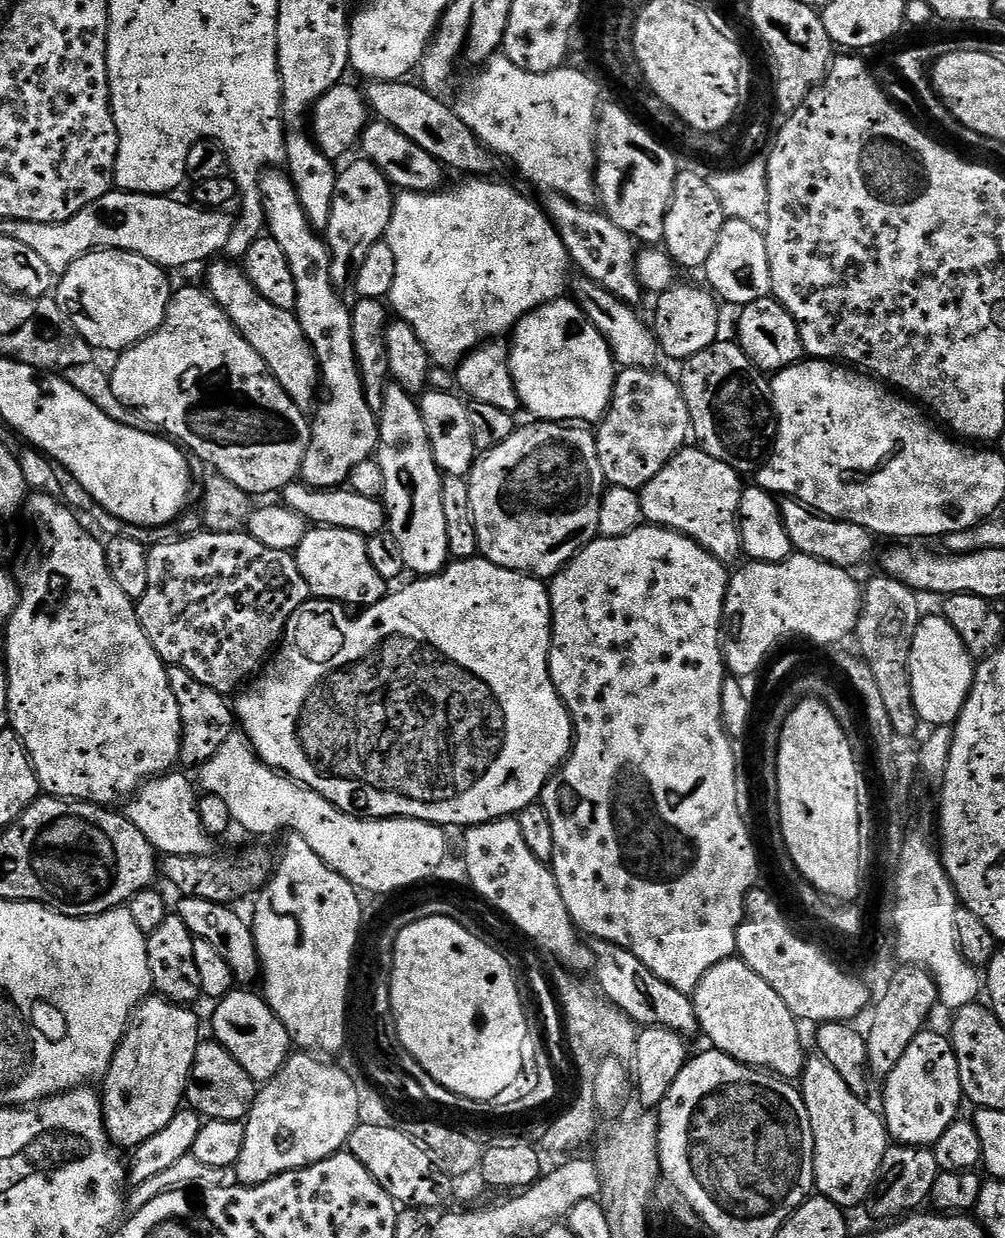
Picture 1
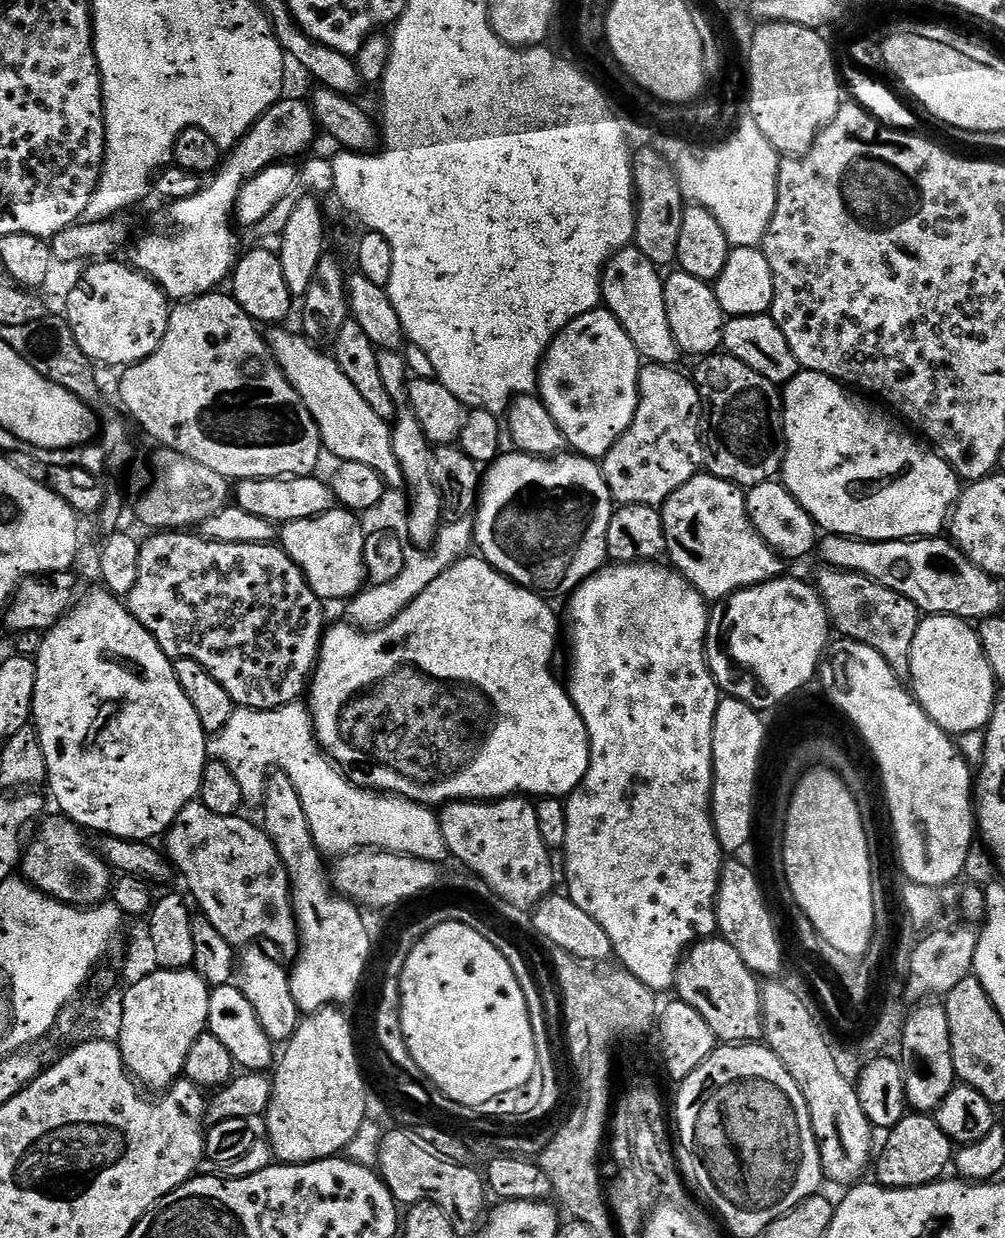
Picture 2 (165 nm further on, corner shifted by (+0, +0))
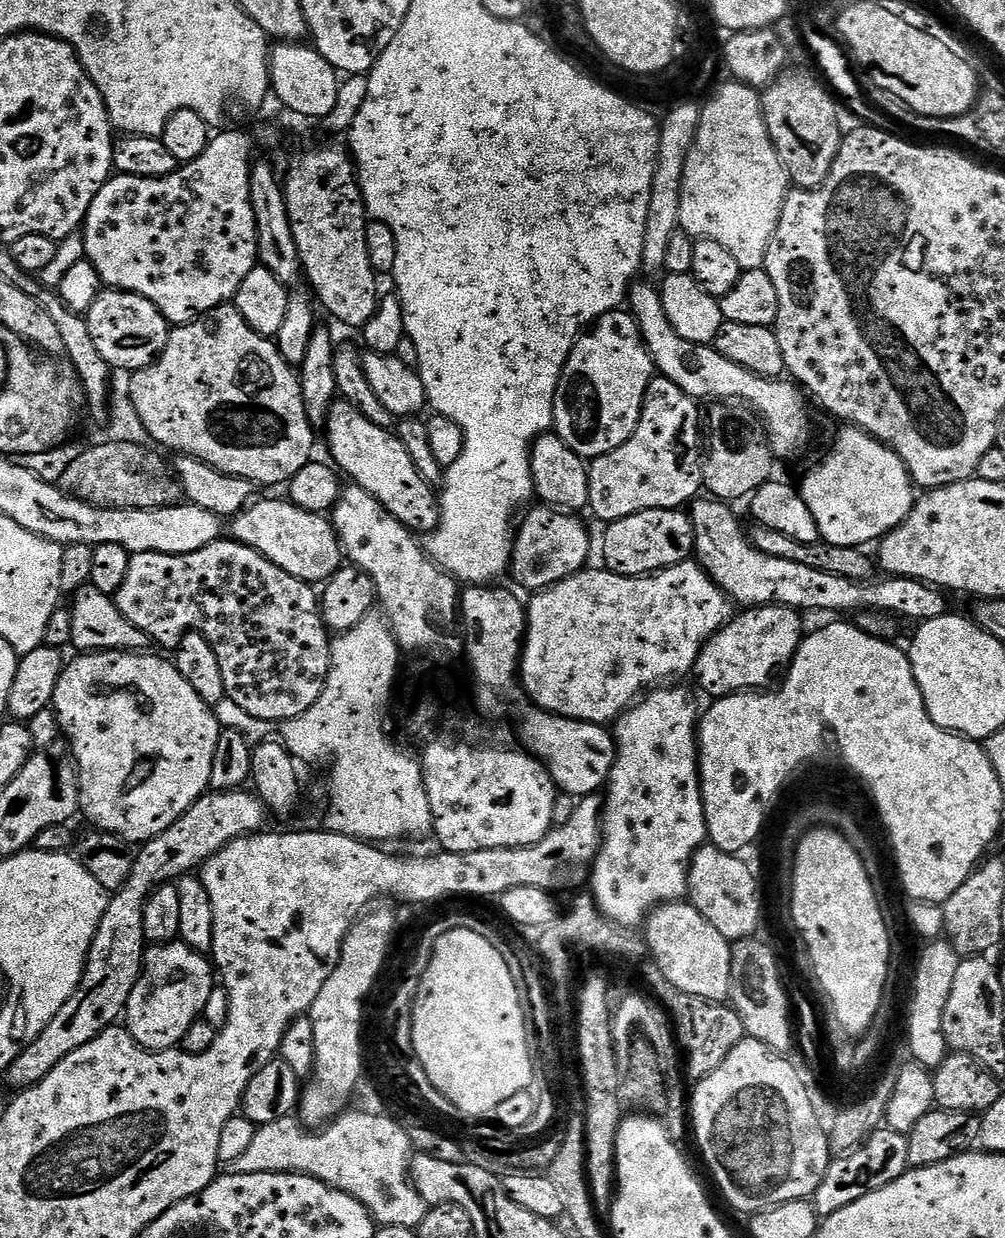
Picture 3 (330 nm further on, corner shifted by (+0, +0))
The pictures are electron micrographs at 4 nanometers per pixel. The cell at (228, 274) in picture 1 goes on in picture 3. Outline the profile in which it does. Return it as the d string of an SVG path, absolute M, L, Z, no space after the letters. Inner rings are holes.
M340 398L330 410L326 435L328 435L328 448L332 451L331 463L345 477L350 476L353 479L351 481L357 487L366 490L366 494L373 496L393 518L402 522L405 528L416 534L427 534L438 527L440 505L437 493L432 493L431 486L424 481L425 473L415 464L414 458L407 453L406 446L403 445L395 431L382 426L374 426L374 422L370 422L370 418L366 418L353 404L347 404L343 398Z

